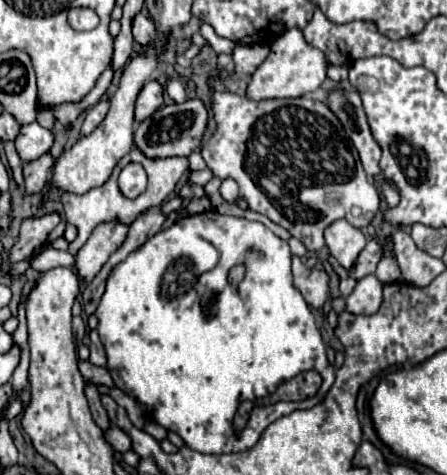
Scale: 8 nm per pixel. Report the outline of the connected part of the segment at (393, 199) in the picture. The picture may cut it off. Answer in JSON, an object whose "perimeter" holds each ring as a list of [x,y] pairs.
{"perimeter":[[[377,176],[375,180],[377,180],[377,182],[383,186],[383,196],[385,196],[385,200],[387,200],[389,208],[397,206],[397,202],[399,202],[399,192],[397,192],[393,186],[389,186],[389,184],[385,182],[385,178],[383,178],[383,176]]]}

